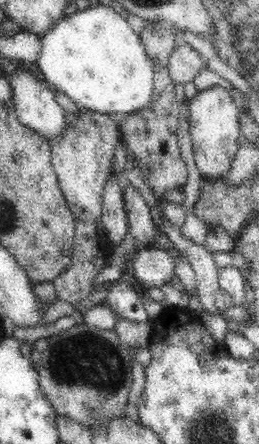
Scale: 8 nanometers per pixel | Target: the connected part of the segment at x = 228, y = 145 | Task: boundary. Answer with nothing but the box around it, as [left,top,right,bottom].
[188,85,242,180]

